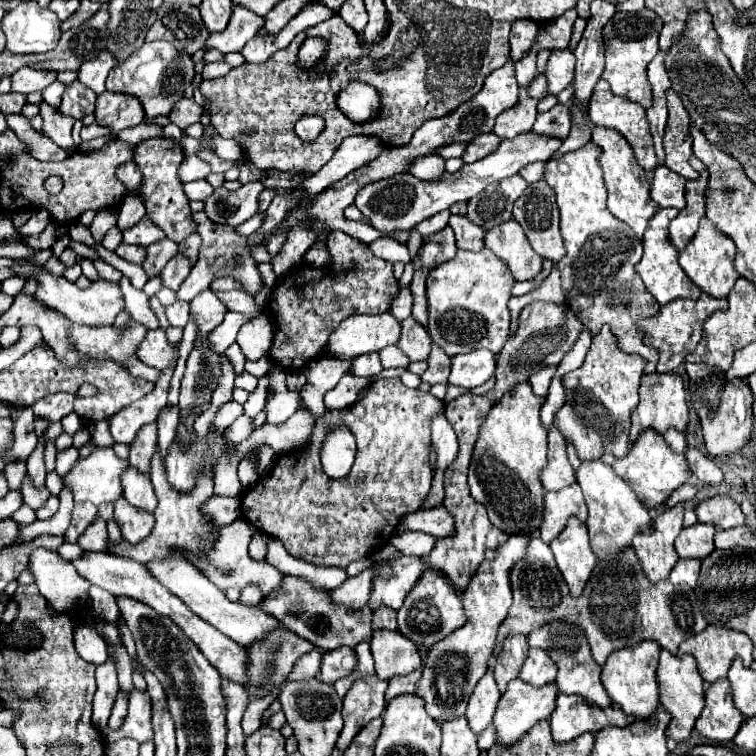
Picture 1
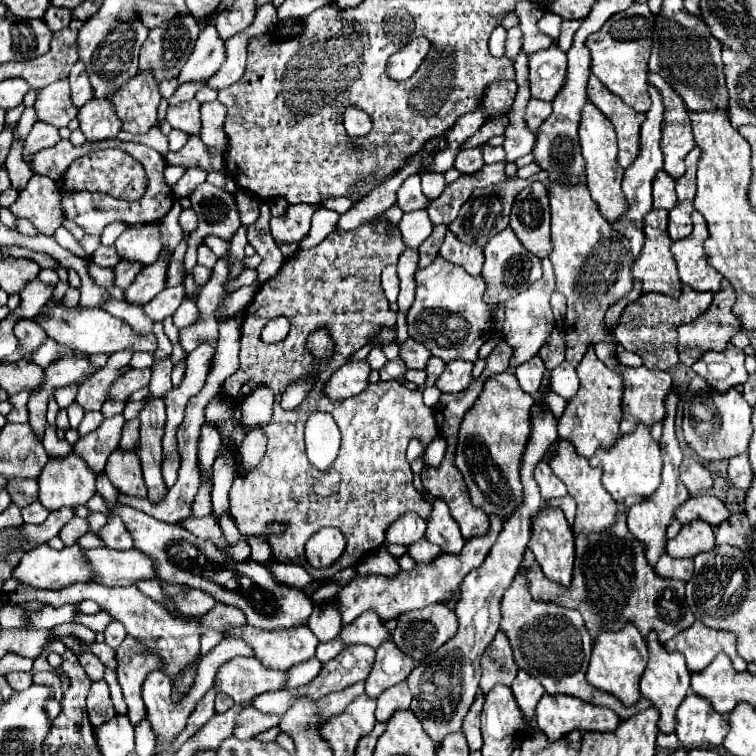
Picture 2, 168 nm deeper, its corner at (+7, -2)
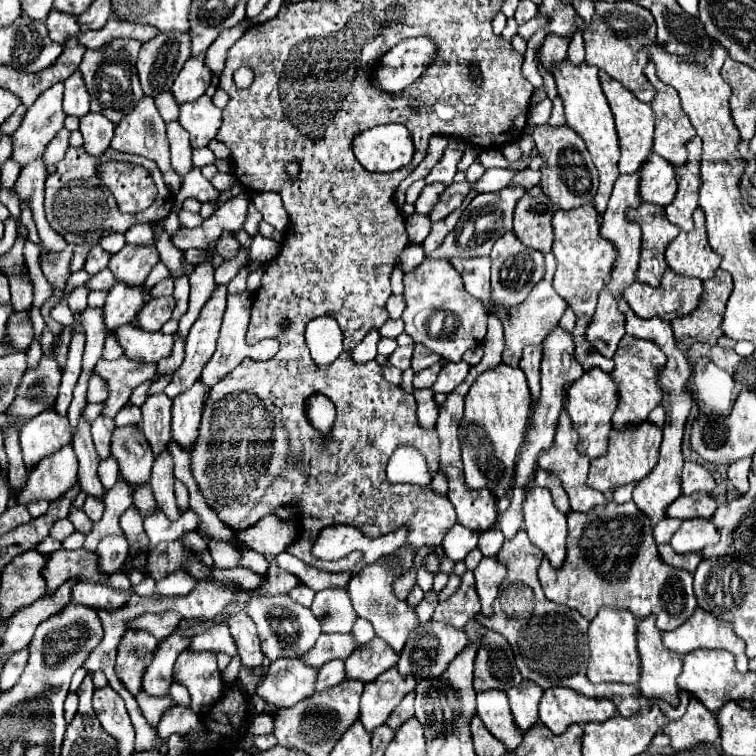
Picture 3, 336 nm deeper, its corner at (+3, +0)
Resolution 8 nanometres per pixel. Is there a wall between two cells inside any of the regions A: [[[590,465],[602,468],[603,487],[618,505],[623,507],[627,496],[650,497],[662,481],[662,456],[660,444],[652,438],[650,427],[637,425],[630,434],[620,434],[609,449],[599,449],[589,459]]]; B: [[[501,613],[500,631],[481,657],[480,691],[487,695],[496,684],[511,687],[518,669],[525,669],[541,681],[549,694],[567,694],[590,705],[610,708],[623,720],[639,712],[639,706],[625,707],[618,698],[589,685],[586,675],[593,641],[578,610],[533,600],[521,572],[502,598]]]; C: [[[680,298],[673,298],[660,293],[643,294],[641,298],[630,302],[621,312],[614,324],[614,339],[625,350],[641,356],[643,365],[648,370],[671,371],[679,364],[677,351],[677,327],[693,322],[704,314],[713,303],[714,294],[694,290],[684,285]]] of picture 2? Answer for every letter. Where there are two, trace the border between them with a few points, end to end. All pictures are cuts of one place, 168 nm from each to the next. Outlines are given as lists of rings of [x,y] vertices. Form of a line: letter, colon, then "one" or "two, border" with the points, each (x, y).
A: one
B: two, border (500, 631), (507, 637), (518, 668)
C: one

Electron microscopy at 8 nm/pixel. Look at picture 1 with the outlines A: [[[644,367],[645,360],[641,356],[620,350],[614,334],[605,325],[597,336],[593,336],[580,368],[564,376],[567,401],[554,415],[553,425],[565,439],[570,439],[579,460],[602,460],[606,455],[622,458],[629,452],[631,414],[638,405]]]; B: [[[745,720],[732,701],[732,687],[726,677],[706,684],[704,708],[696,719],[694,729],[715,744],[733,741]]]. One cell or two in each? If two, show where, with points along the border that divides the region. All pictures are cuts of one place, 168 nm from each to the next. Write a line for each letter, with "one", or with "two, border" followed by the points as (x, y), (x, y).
A: one
B: one

